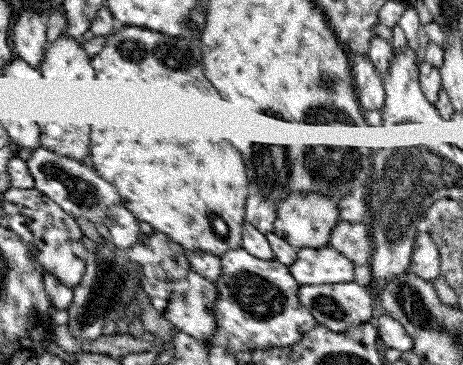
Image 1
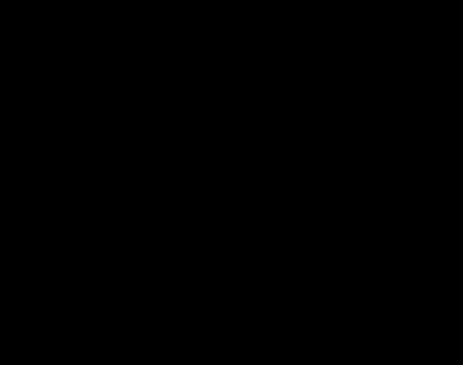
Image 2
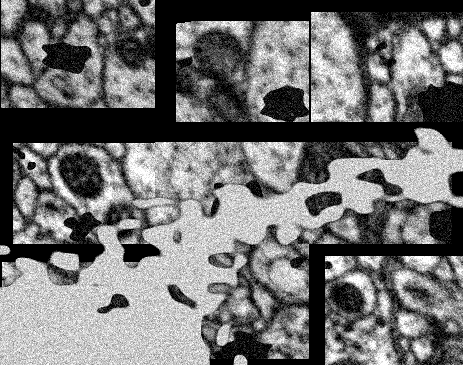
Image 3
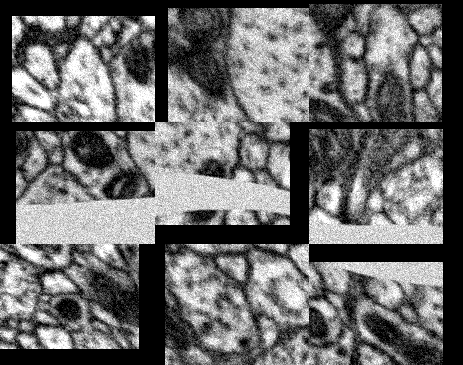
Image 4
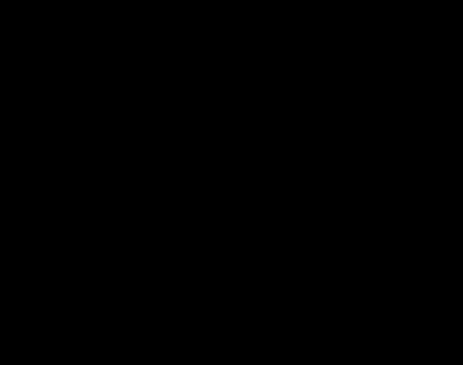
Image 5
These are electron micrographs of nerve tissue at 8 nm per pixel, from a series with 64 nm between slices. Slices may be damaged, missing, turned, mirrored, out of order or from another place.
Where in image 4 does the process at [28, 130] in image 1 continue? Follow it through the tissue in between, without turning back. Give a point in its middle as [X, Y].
[17, 81]

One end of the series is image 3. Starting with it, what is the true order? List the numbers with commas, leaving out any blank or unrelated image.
3, 4, 1

